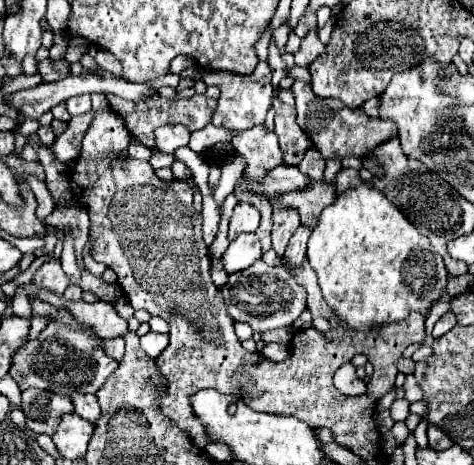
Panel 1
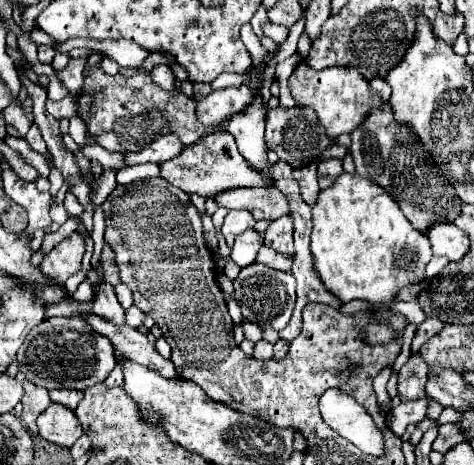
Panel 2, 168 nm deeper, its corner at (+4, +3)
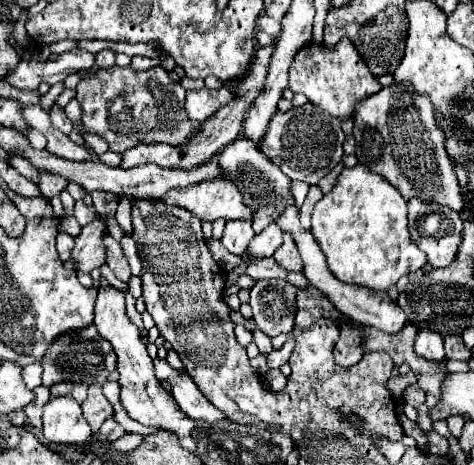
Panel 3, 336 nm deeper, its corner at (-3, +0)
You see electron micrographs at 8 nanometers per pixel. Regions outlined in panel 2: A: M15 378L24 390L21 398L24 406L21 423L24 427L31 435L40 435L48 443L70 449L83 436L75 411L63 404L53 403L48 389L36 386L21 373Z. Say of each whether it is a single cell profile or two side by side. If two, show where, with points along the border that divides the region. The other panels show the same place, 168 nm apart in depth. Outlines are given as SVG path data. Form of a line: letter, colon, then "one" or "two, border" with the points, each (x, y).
A: two, border (53, 403), (36, 419), (37, 434)

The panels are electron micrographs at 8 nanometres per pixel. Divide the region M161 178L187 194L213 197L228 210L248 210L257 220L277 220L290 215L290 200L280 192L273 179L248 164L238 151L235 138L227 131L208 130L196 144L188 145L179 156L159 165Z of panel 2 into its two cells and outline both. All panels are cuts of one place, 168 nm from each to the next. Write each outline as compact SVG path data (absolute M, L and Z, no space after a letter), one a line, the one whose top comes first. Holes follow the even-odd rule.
M208 130L196 144L188 145L179 156L159 165L161 178L187 194L213 197L234 188L267 187L273 179L248 164L238 151L235 138L227 131Z
M276 185L267 187L234 188L213 196L219 206L228 210L248 210L257 220L277 220L290 215L290 200Z

